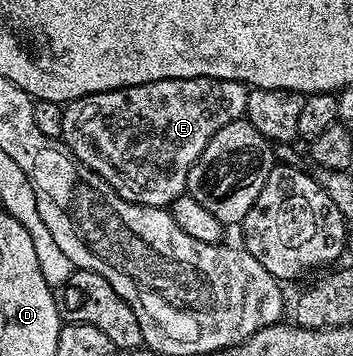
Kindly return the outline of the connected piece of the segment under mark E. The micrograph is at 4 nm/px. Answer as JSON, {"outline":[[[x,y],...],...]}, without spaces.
{"outline":[[[167,79],[99,91],[64,107],[62,142],[126,201],[167,208],[185,194],[188,174],[210,137],[241,118],[249,88],[233,79]]]}

